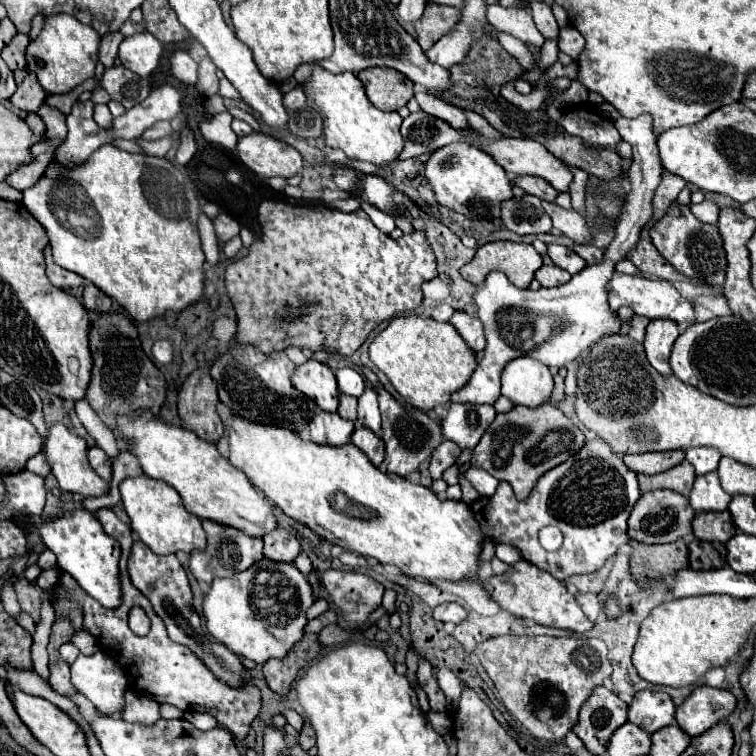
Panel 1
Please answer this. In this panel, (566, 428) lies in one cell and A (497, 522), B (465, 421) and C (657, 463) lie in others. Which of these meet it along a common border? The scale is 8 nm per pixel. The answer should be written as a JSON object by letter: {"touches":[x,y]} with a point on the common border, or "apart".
{"A":{"touches":[539,477]},"B":{"touches":[485,431]},"C":"apart"}

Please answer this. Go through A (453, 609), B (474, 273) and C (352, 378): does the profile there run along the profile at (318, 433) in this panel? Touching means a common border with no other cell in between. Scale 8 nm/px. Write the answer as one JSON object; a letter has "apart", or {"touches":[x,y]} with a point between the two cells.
{"A":"apart","B":"apart","C":"apart"}

